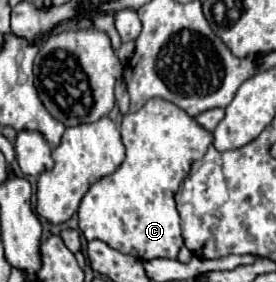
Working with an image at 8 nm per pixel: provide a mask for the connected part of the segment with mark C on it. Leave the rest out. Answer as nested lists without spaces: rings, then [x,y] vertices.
[[[149,99],[139,111],[123,117],[121,139],[127,149],[125,161],[115,173],[89,187],[79,207],[79,229],[87,241],[99,239],[111,249],[141,261],[157,257],[177,259],[183,237],[173,195],[187,177],[191,163],[207,153],[207,147],[213,143],[213,133],[199,127],[175,103]]]

